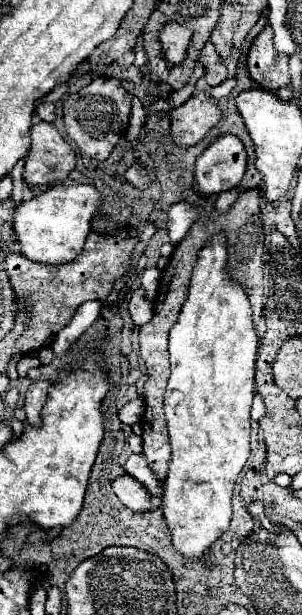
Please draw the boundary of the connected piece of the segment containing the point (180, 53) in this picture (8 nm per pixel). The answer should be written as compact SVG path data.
M168 22L160 30L160 44L162 44L162 56L166 56L168 66L180 66L186 58L188 44L192 40L190 28L178 22Z

